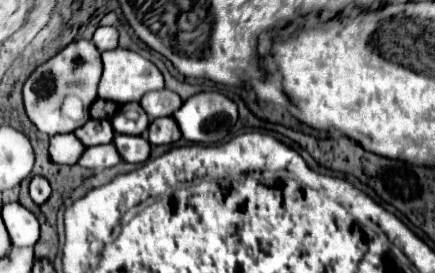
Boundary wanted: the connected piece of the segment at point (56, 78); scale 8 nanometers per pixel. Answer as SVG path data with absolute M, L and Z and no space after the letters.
M76 40L60 50L54 58L40 64L24 82L24 110L30 122L44 134L56 136L74 132L90 120L90 104L96 100L96 88L102 74L98 48L90 40Z

